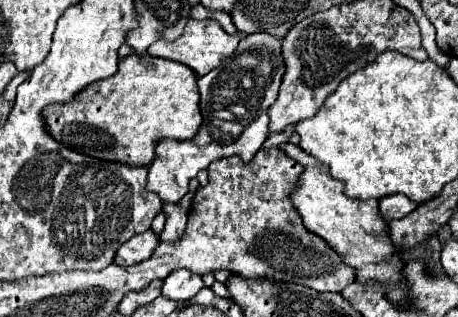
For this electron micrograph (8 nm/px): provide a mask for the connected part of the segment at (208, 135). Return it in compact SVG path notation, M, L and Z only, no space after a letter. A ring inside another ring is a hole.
M254 33L242 39L236 47L236 51L222 61L220 67L212 69L208 75L198 79L200 87L200 109L202 109L202 127L196 133L194 139L188 141L174 141L174 139L162 139L156 147L156 159L148 167L148 183L146 191L156 193L162 203L178 203L188 193L188 183L198 175L198 171L208 169L208 165L220 157L240 157L244 163L248 163L256 151L262 147L262 143L268 137L268 107L278 97L280 79L284 75L284 59L280 53L280 39L266 35L266 33Z

